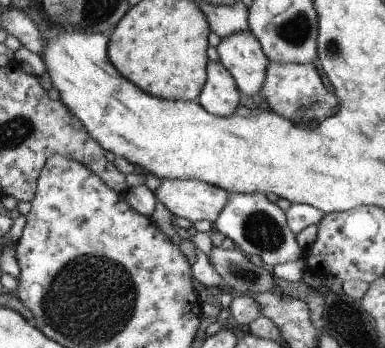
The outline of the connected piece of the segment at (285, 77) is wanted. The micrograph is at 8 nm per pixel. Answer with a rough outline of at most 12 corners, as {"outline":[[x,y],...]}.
{"outline":[[269,63],[261,93],[287,119],[338,104],[314,65]]}

